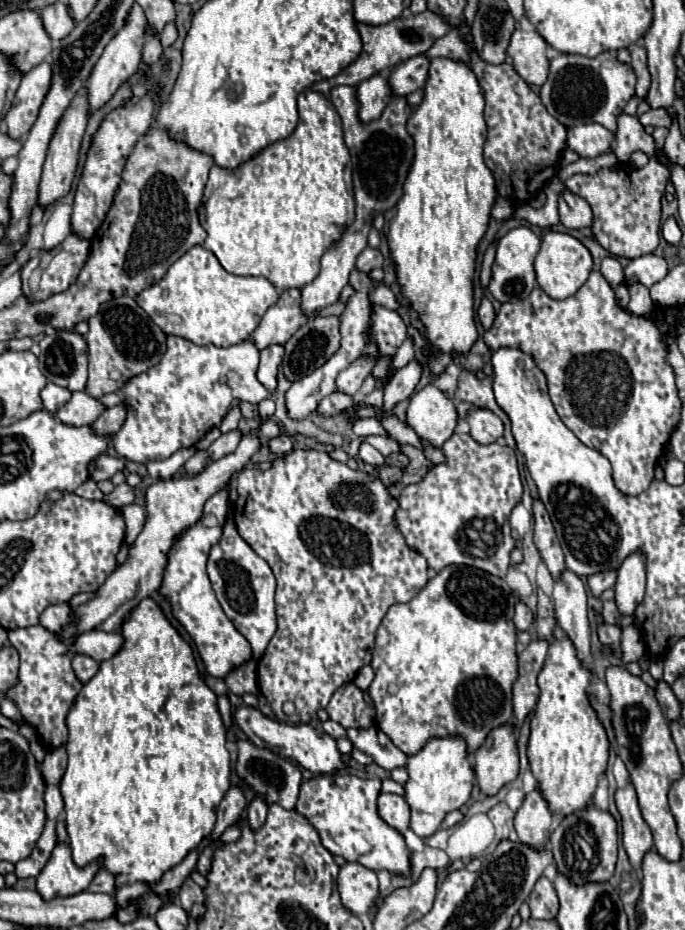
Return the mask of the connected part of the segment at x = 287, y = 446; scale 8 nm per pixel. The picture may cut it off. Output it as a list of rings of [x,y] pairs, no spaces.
[[[278,435],[268,441],[268,451],[274,455],[286,455],[292,451],[292,447],[294,447],[294,441],[290,435]]]

